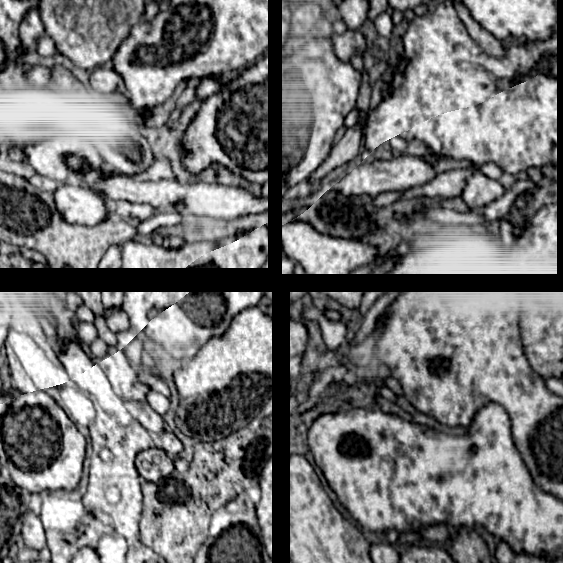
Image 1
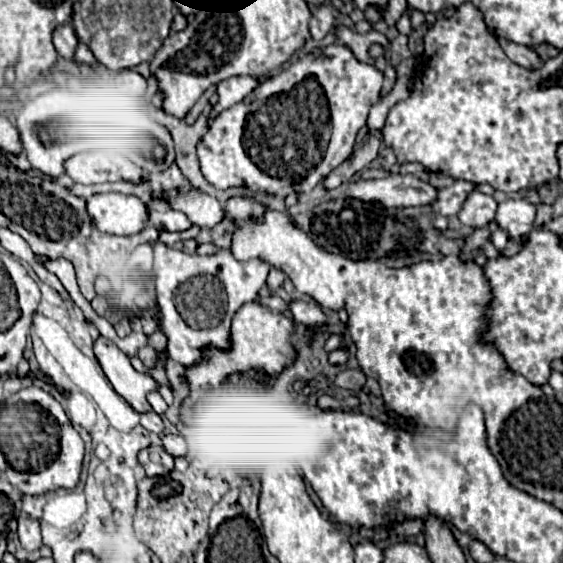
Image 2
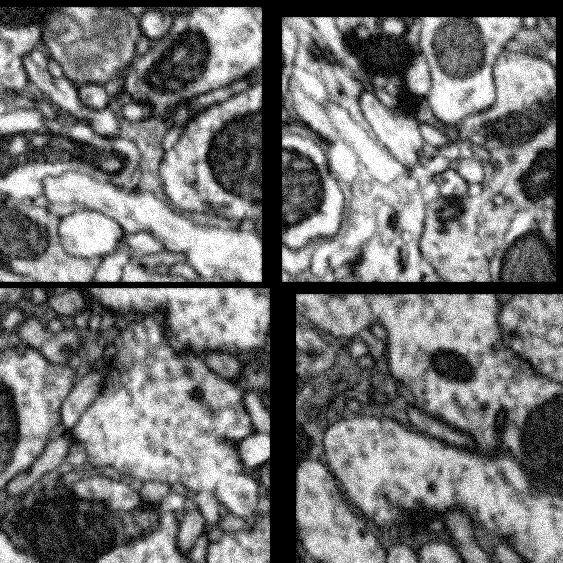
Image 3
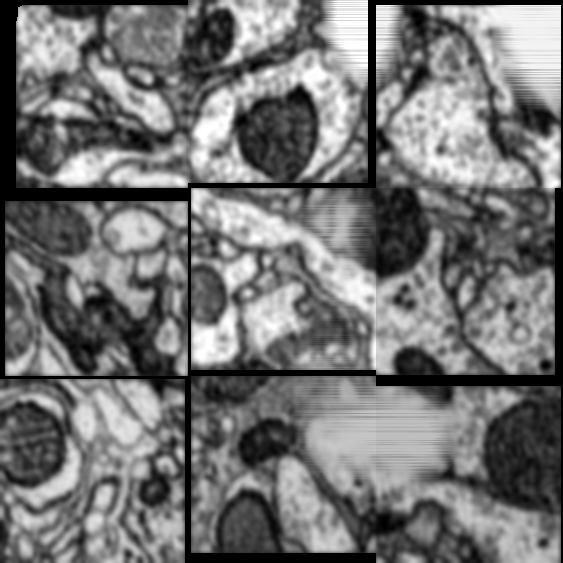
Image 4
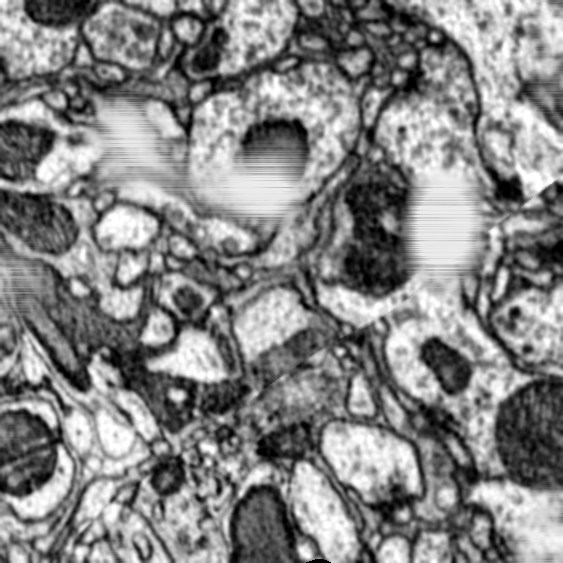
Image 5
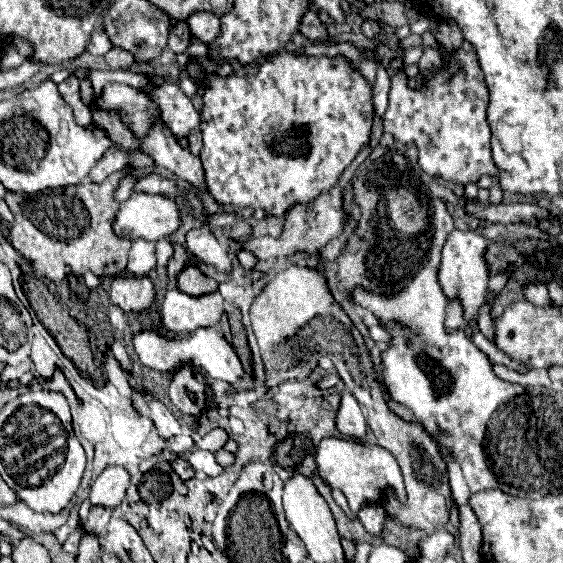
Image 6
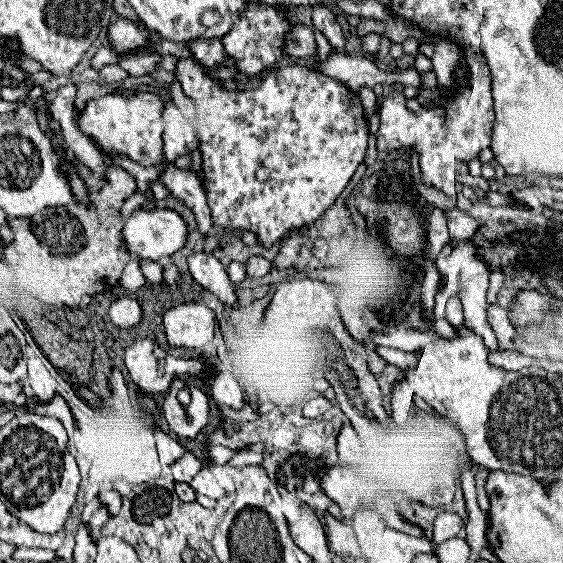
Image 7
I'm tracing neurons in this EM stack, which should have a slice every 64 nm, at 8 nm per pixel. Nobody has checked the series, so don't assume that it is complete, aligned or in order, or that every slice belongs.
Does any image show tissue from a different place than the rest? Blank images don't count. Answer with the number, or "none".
none

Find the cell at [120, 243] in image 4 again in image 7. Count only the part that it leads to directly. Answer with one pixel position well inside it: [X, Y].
[152, 235]

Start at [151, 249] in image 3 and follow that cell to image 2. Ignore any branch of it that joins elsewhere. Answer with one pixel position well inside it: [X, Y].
[170, 220]

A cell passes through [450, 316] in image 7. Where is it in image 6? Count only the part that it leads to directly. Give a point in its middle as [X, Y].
[456, 312]

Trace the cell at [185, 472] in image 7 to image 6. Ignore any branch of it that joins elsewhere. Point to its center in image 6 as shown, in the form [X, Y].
[181, 443]

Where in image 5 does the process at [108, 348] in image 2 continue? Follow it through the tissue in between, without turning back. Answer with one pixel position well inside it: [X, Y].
[147, 425]

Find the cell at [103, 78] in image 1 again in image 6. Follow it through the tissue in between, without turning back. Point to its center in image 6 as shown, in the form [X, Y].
[117, 59]

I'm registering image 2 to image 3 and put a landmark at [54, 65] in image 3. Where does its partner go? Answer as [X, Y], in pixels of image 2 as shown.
[89, 47]

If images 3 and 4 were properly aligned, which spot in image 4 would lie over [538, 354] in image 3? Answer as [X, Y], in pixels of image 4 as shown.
[500, 353]

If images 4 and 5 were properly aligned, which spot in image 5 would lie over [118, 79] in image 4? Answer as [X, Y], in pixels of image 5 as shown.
[90, 83]

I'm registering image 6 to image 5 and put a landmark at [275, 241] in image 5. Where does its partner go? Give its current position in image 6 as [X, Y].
[287, 232]

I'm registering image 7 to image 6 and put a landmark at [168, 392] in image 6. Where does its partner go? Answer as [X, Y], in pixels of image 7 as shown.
[164, 411]

